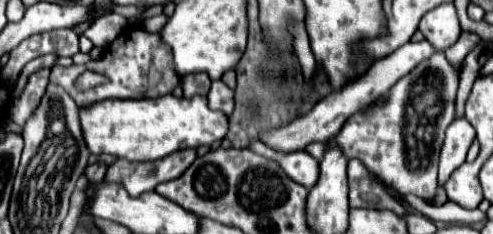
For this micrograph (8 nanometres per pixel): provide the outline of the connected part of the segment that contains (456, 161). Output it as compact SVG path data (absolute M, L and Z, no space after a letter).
M455 119L445 135L441 157L439 157L439 181L445 183L449 173L463 165L471 143L475 141L475 129L467 119Z

